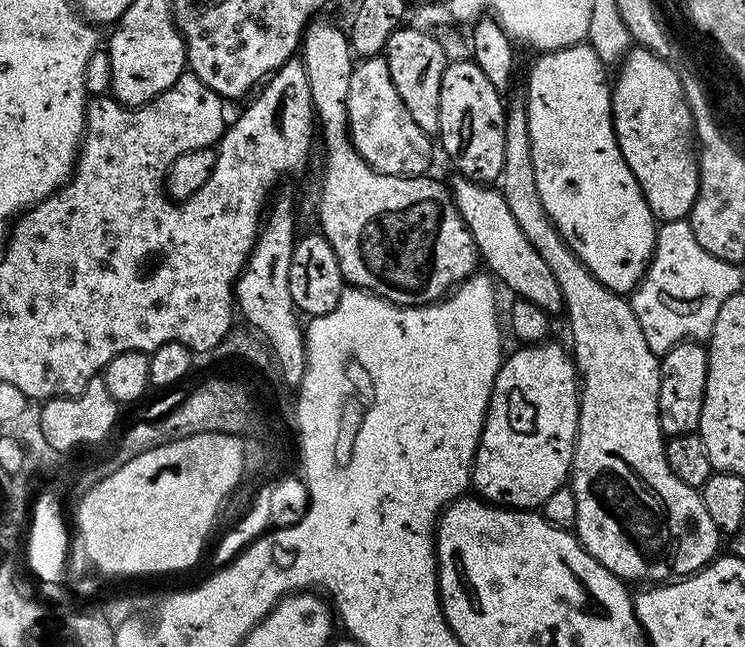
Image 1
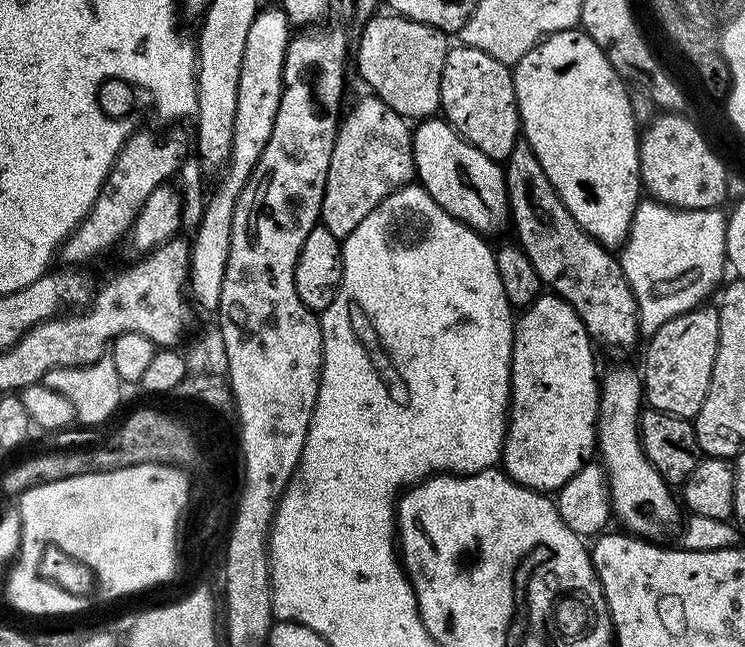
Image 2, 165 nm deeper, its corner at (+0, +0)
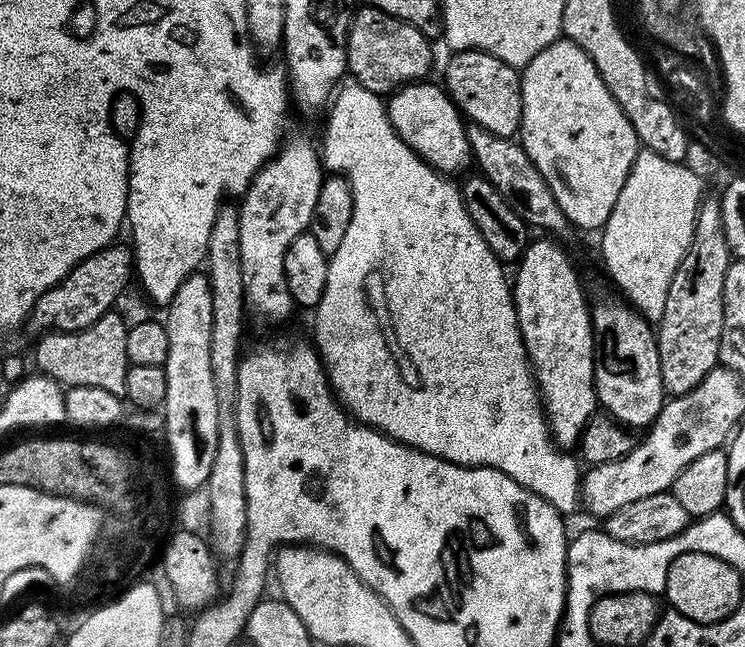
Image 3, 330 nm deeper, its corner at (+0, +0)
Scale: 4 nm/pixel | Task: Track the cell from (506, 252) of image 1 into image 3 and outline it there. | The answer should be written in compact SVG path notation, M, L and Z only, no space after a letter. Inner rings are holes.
M413 82L403 84L387 97L388 117L394 130L430 167L441 174L460 172L473 163L472 150L468 141L468 129L452 97L439 83Z

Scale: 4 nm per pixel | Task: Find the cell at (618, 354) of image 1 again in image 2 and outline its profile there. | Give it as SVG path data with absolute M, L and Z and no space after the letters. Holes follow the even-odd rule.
M612 368L605 376L603 373L600 384L598 456L601 456L599 459L608 478L612 516L620 519L631 535L660 538L656 536L662 535L675 522L682 508L677 497L676 500L672 497L673 489L660 477L644 453L638 427L643 400L642 376L637 369L635 372L632 368Z

